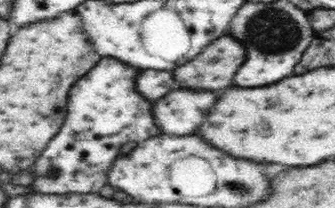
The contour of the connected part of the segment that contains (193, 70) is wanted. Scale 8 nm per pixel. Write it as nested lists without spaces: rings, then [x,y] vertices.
[[[222,36],[214,40],[202,54],[172,70],[174,82],[186,90],[222,90],[232,84],[232,76],[244,62],[242,46]]]

